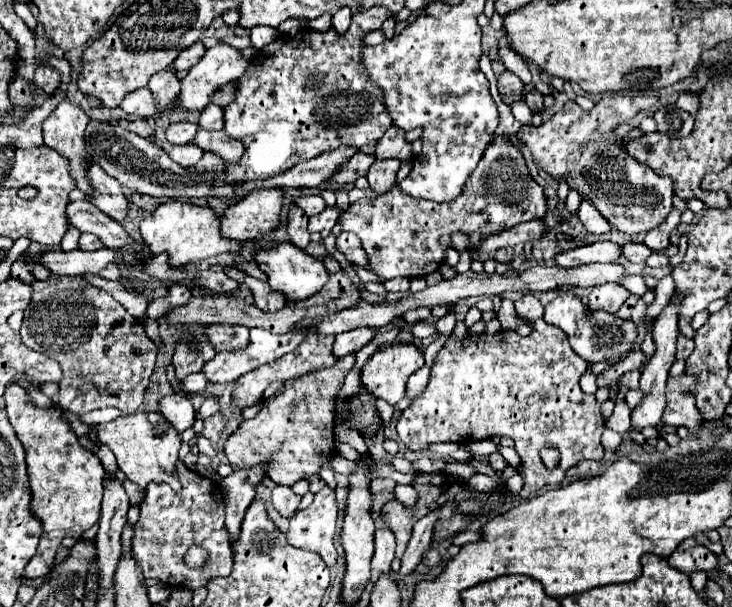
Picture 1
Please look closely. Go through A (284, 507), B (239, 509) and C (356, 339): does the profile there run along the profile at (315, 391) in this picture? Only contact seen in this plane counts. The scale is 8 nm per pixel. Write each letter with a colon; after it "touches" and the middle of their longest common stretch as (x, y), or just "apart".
A: touches (283, 485)
B: touches (254, 465)
C: touches (346, 355)

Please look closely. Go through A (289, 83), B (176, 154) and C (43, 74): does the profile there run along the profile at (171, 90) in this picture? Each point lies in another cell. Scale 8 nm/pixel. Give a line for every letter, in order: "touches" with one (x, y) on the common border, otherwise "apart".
A: apart
B: apart
C: apart

